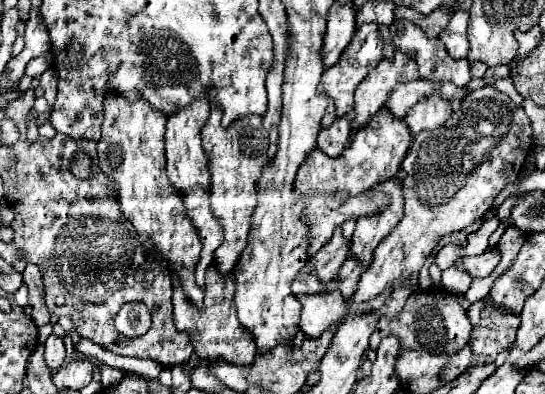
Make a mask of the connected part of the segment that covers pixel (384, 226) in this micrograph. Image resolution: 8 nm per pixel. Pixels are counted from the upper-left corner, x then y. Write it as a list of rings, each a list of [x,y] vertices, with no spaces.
[[[391,178],[387,182],[381,182],[379,190],[387,190],[387,194],[391,194],[391,202],[387,202],[387,210],[383,210],[383,214],[359,218],[351,238],[351,254],[353,258],[357,258],[357,262],[363,268],[371,266],[373,250],[385,236],[391,234],[391,230],[399,224],[399,218],[403,218],[401,182],[395,182],[395,178]]]

